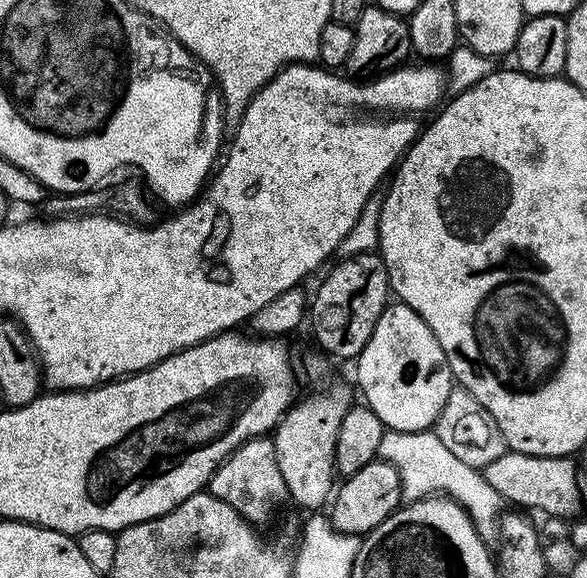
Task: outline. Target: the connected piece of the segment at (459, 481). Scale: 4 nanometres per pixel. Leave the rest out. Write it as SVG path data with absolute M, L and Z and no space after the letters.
M440 451L438 463L430 465L404 465L404 476L399 478L402 486L402 499L405 502L425 499L433 494L443 494L454 500L471 517L475 532L478 533L489 549L497 548L501 544L500 538L500 516L498 517L504 500L499 493L488 483L481 470L477 471L464 459L454 455L452 451Z

